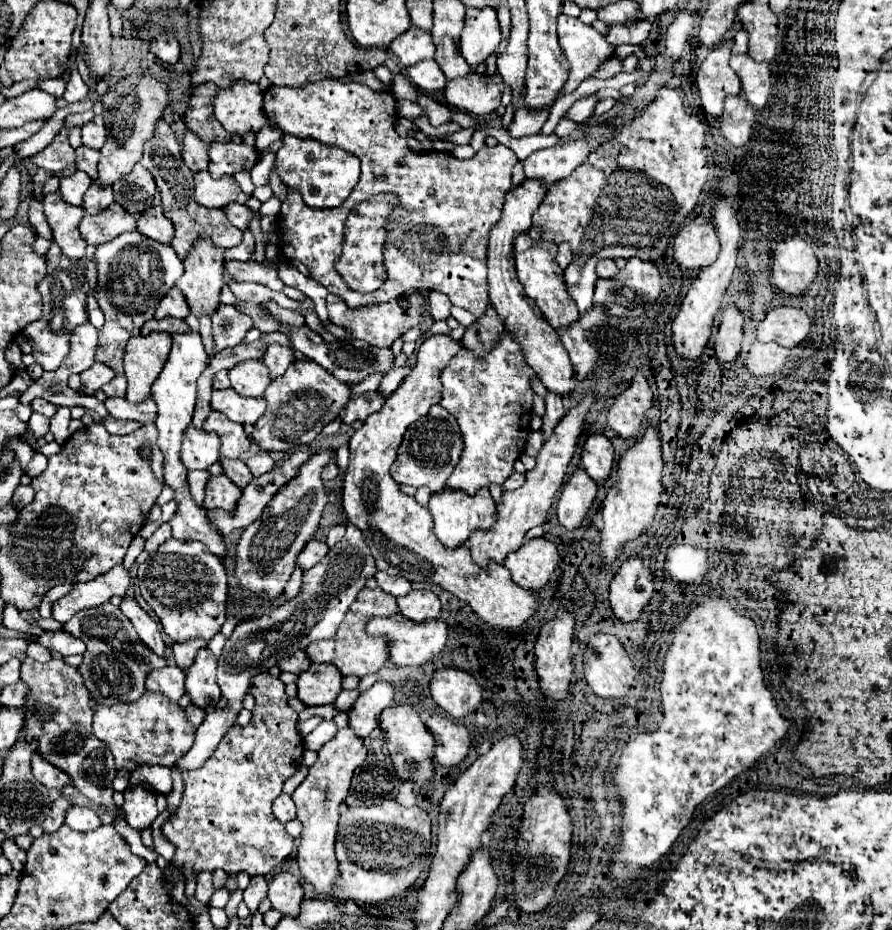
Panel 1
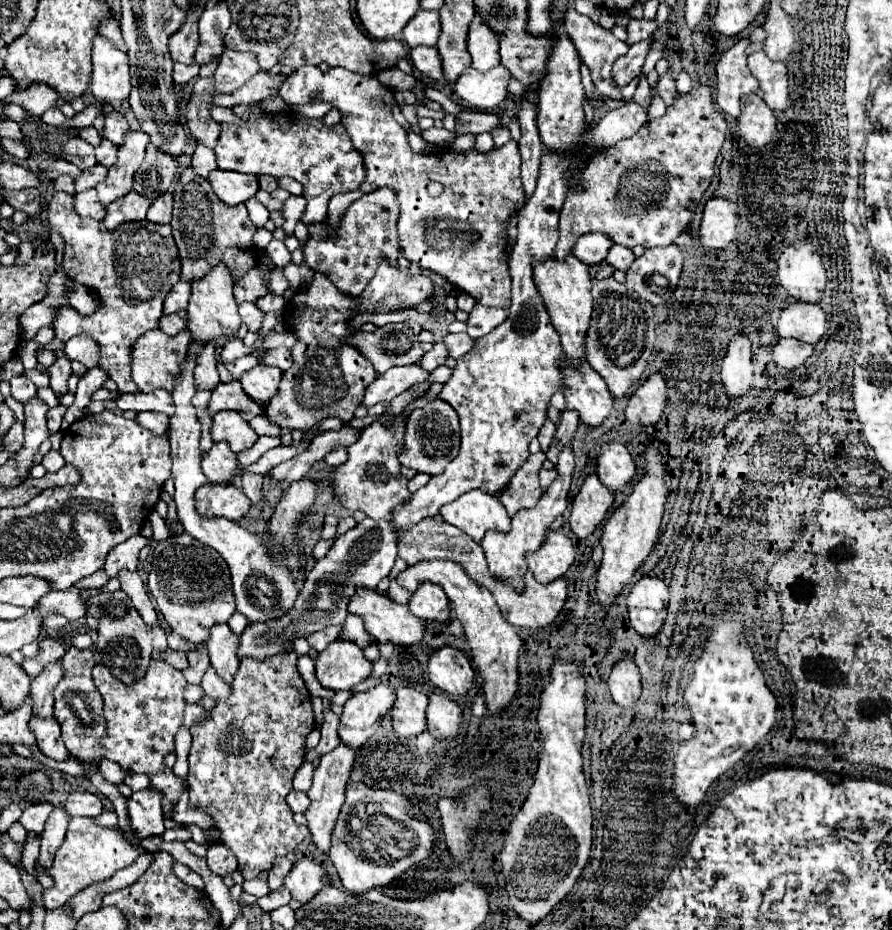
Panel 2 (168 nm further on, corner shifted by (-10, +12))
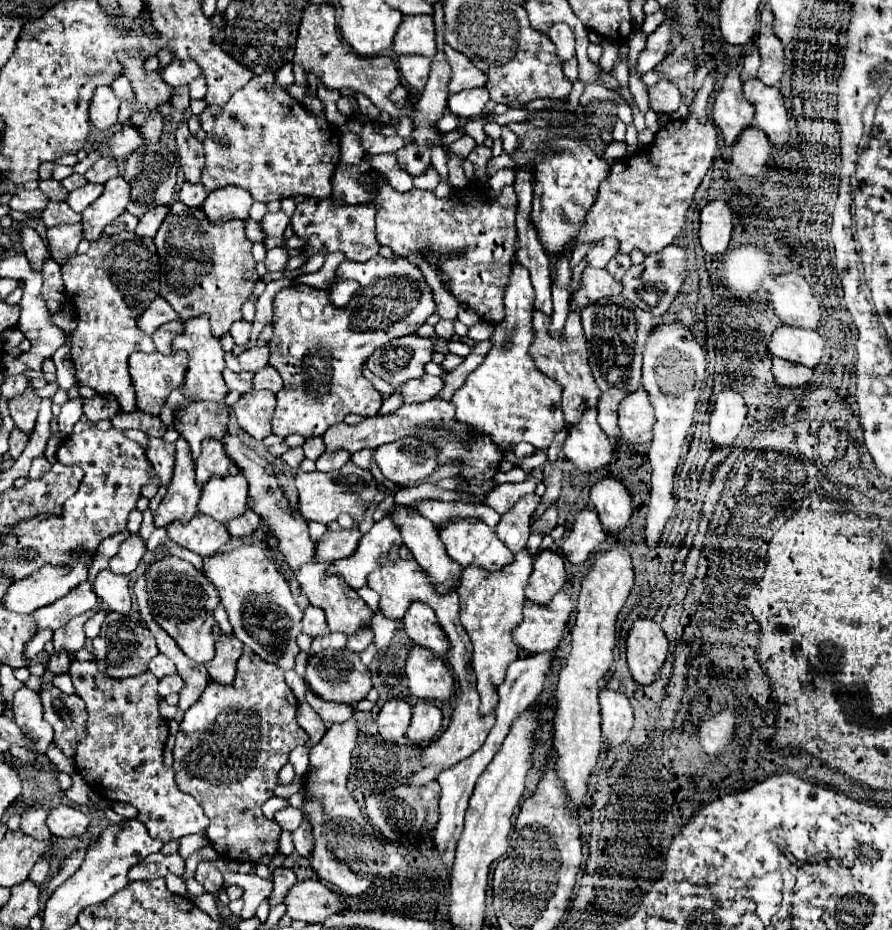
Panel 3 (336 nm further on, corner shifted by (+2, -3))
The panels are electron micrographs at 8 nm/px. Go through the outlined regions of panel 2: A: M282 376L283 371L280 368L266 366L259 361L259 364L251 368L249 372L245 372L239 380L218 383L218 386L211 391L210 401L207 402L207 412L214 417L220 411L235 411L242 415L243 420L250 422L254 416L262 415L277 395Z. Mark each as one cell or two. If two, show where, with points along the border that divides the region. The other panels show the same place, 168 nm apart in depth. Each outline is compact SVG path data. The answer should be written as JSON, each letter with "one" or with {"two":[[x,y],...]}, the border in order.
{"A":{"two":[[239,380],[243,391],[264,409]]}}

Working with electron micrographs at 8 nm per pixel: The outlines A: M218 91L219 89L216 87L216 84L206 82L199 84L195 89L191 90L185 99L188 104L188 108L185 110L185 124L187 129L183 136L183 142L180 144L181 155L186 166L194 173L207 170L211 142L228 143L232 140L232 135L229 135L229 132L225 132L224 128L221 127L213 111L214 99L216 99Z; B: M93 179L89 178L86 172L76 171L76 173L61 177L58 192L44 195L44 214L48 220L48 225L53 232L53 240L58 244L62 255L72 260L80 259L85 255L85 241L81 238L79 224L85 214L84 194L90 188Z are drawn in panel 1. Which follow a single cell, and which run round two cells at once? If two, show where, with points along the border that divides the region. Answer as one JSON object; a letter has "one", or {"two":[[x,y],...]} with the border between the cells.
{"A":{"two":[[187,129],[195,131],[204,140],[210,142]]},"B":{"two":[[58,192],[66,202],[83,209]]}}

